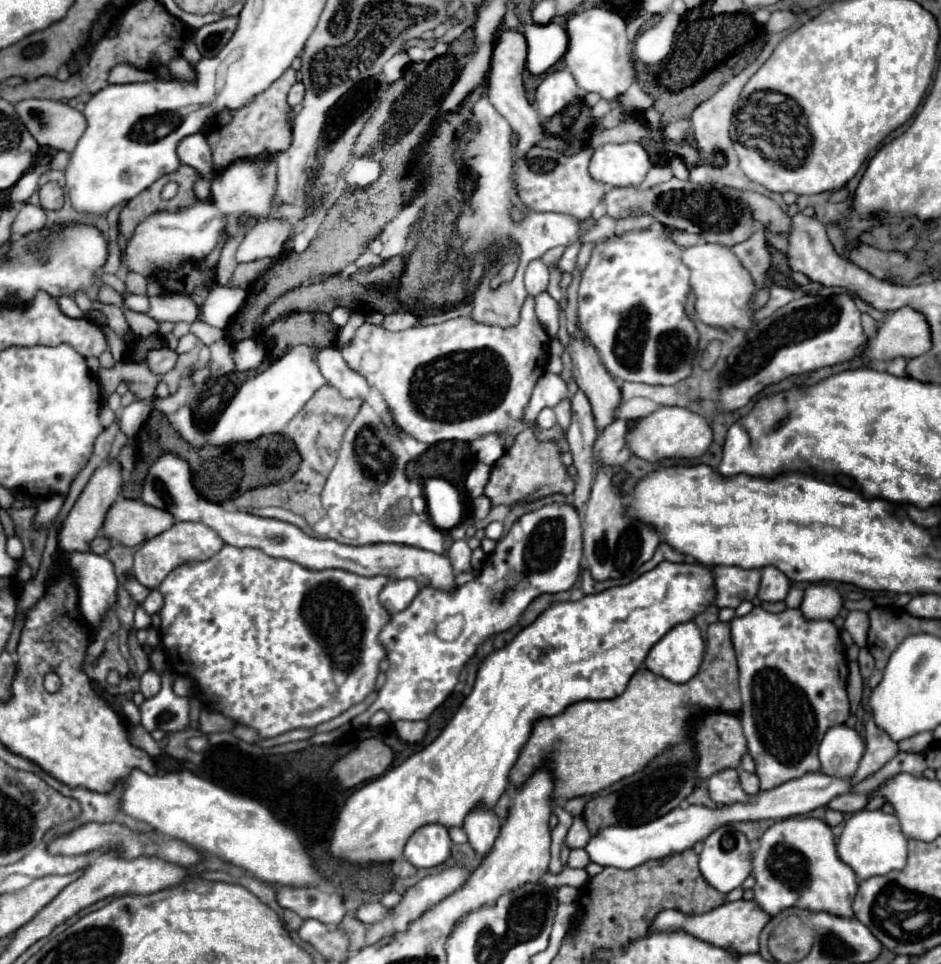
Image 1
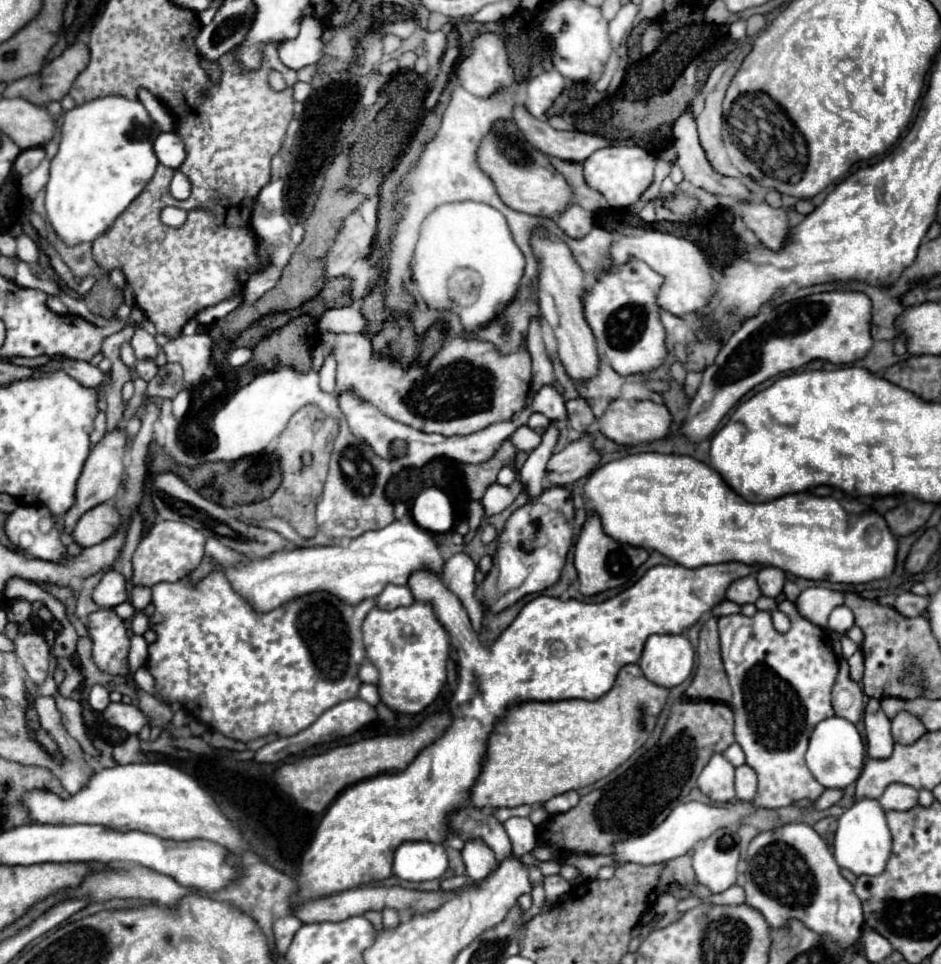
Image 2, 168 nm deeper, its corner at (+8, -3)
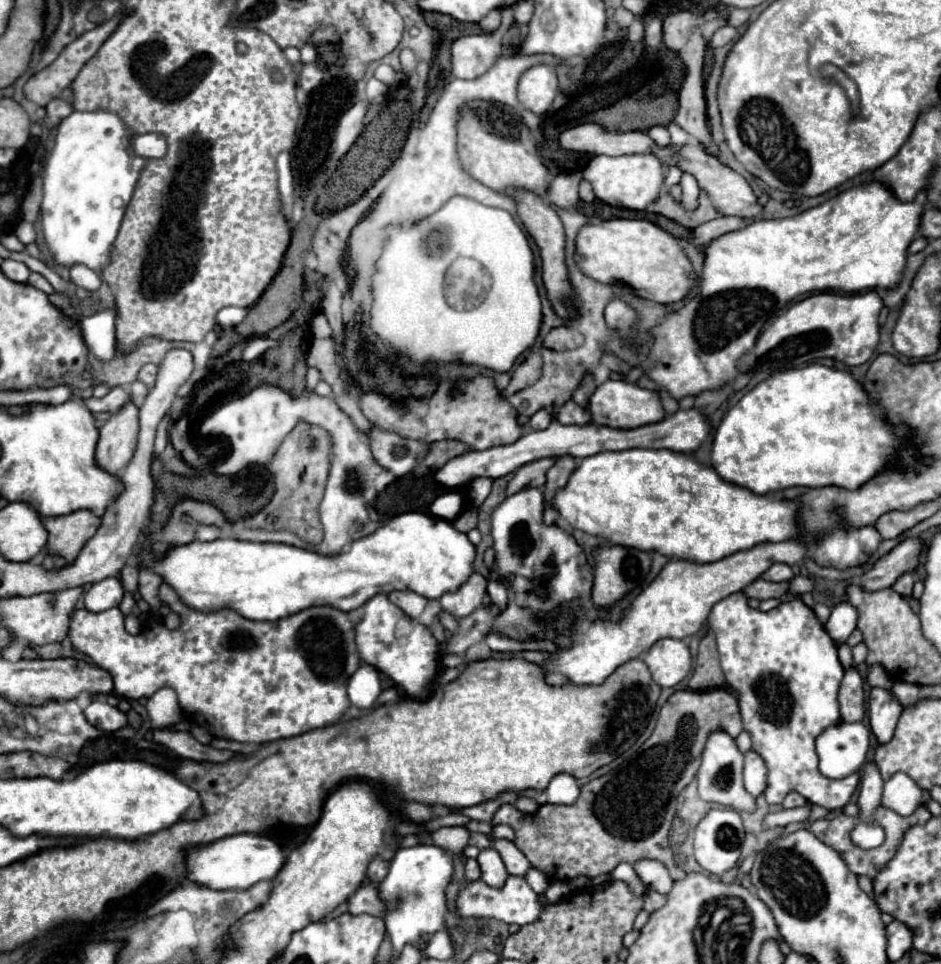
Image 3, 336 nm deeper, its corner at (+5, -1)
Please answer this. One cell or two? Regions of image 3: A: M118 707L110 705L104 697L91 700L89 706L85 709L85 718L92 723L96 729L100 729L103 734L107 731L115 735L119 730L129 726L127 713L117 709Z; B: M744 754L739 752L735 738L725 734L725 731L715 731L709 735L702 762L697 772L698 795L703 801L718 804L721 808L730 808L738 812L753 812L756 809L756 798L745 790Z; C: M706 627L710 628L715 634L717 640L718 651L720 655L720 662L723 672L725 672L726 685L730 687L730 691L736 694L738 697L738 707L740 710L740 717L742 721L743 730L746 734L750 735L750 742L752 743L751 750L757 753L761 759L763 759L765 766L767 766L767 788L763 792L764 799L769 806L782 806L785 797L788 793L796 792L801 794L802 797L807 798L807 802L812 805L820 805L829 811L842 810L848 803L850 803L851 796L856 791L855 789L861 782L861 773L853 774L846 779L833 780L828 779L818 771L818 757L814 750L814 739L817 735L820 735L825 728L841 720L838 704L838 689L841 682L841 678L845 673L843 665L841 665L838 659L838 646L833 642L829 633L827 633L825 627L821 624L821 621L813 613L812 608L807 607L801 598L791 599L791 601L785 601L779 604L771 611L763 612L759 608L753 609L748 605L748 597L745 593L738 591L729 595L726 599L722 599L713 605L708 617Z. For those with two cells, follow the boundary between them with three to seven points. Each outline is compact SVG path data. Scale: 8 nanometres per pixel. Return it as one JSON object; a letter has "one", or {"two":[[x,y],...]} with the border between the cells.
{"A":"one","B":"one","C":"one"}

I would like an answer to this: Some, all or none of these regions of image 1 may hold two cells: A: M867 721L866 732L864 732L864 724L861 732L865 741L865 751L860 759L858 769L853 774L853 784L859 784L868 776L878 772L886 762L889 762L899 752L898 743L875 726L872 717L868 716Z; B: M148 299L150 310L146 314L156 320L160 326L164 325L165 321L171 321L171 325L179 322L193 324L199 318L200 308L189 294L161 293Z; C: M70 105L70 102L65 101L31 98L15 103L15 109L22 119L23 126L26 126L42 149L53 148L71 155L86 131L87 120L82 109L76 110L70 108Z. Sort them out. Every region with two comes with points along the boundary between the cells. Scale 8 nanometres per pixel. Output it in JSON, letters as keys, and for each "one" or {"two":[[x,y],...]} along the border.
{"A":"one","B":"one","C":"one"}

